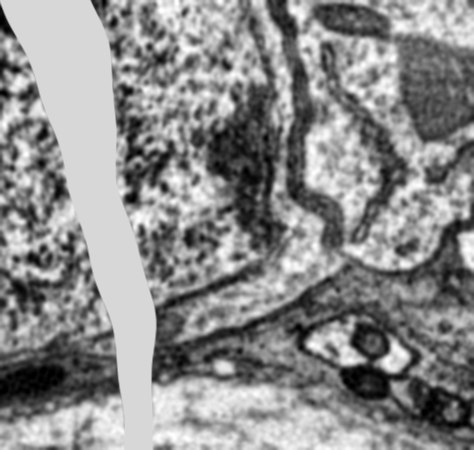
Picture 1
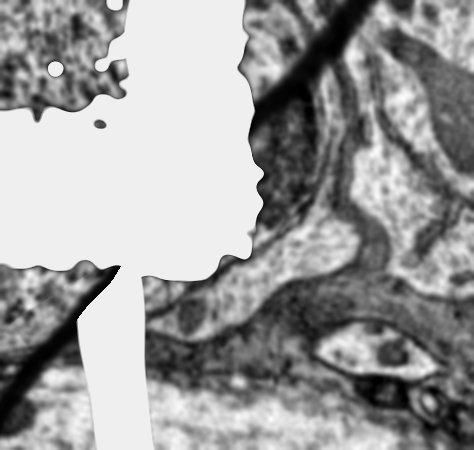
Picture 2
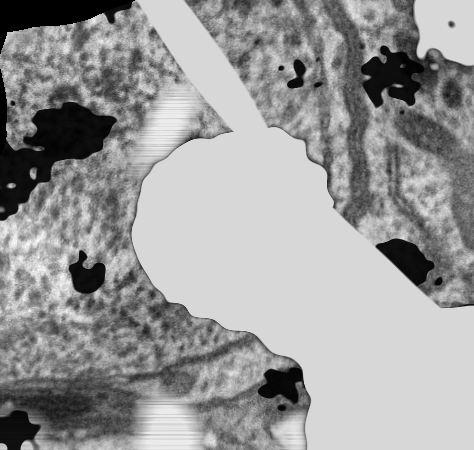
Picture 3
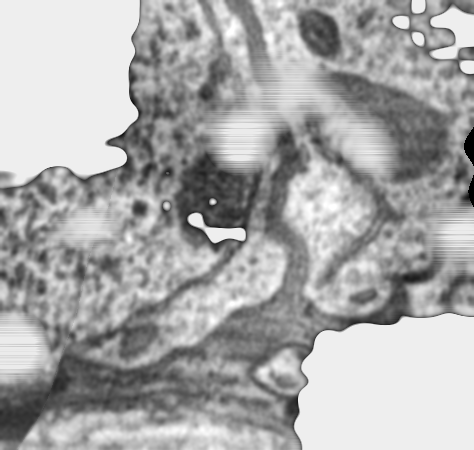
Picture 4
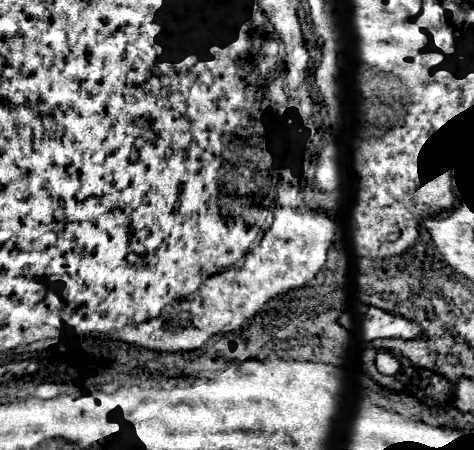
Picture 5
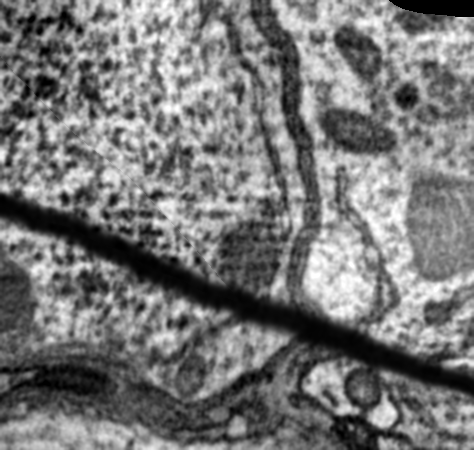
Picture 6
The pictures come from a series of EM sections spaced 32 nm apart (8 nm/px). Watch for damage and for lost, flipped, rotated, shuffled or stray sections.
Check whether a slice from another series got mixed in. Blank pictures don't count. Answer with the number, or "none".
none

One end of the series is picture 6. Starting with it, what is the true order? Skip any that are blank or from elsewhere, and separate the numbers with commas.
6, 1, 3, 2, 4, 5

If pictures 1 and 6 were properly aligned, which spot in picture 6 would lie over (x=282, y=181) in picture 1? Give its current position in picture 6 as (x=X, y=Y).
(x=284, y=276)

